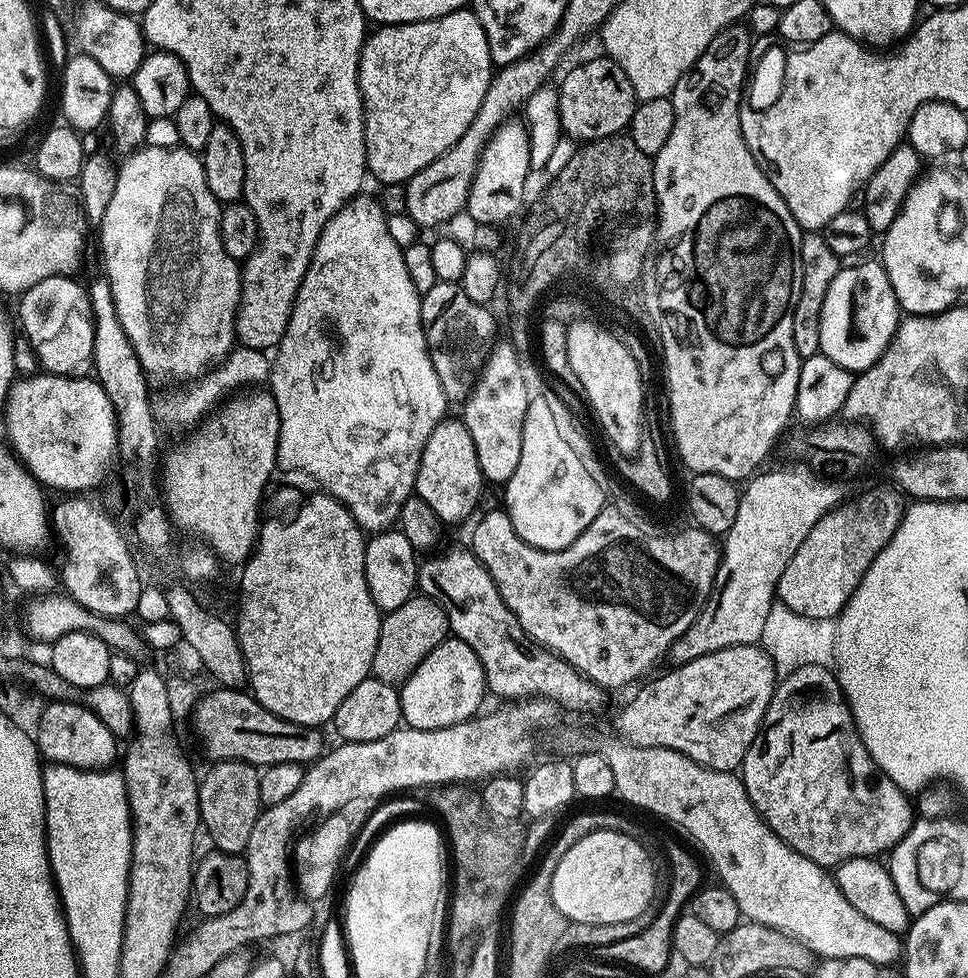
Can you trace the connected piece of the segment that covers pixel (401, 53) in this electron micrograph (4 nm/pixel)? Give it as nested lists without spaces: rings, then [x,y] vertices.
[[[467,7],[460,8],[436,20],[419,20],[413,24],[385,24],[375,29],[377,32],[367,37],[364,49],[360,51],[360,69],[358,82],[360,83],[360,97],[364,100],[364,141],[366,142],[366,158],[368,159],[367,171],[372,172],[384,184],[403,185],[411,176],[418,174],[430,162],[434,162],[442,154],[446,154],[466,134],[470,122],[478,114],[482,106],[482,98],[486,98],[486,90],[490,86],[494,75],[494,65],[490,46],[486,42],[486,34],[482,30],[482,22],[478,22],[475,11]]]

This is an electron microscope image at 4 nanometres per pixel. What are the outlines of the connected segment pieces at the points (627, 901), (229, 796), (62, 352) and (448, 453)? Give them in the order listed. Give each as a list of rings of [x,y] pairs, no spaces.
[[[596,832],[590,834],[586,838],[582,838],[582,842],[578,842],[574,846],[570,846],[570,850],[566,850],[564,857],[559,860],[554,870],[554,878],[552,879],[552,897],[554,898],[554,906],[561,914],[564,915],[573,924],[602,924],[604,922],[630,922],[630,918],[638,918],[638,914],[642,914],[647,910],[649,904],[653,903],[656,895],[655,878],[657,865],[652,864],[652,860],[648,857],[648,852],[644,849],[645,845],[634,837],[628,837],[620,832]]]
[[[218,760],[211,767],[198,780],[200,823],[203,831],[208,831],[213,849],[233,854],[243,853],[250,840],[250,832],[262,811],[258,794],[260,772],[257,765],[248,764],[244,760]]]
[[[51,276],[35,283],[21,295],[22,332],[36,350],[39,367],[49,375],[82,378],[93,369],[93,330],[91,297],[73,277]]]
[[[463,419],[441,420],[438,426],[434,426],[422,450],[420,469],[416,475],[415,495],[430,506],[439,521],[445,525],[456,526],[467,519],[472,512],[477,511],[478,492],[485,483],[484,474],[480,471],[474,439]]]

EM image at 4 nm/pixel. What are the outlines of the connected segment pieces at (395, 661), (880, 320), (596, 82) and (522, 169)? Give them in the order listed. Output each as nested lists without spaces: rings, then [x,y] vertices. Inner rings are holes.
[[[413,594],[409,600],[402,602],[402,606],[398,606],[398,610],[387,613],[381,619],[380,629],[378,630],[378,646],[374,646],[371,675],[387,684],[402,686],[408,681],[410,674],[414,674],[414,670],[418,670],[418,666],[422,666],[422,662],[430,654],[430,650],[437,648],[443,640],[449,639],[449,636],[450,629],[444,607],[438,601],[433,600],[431,596]]]
[[[868,260],[865,264],[852,262],[841,267],[840,273],[826,290],[826,302],[820,319],[820,352],[826,358],[838,362],[846,370],[859,374],[874,366],[886,350],[902,319],[902,309],[896,303],[896,295],[890,286],[883,263]]]
[[[588,60],[572,68],[558,84],[561,97],[561,123],[565,133],[577,136],[577,141],[587,142],[623,133],[638,103],[630,78],[624,76],[622,66],[612,60]]]
[[[505,119],[479,152],[476,170],[472,174],[472,184],[468,188],[468,207],[466,216],[477,225],[485,225],[489,219],[499,219],[513,209],[520,196],[521,180],[527,179],[532,167],[528,129],[519,120]]]

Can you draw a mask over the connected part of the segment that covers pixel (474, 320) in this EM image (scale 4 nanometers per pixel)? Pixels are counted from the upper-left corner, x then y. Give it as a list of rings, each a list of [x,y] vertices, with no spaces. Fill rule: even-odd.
[[[452,284],[452,300],[444,300],[444,308],[436,304],[436,308],[432,308],[432,312],[436,312],[432,320],[428,320],[428,312],[420,312],[430,362],[444,397],[449,402],[464,402],[468,399],[481,376],[484,364],[498,344],[496,320],[488,310],[483,304],[475,304],[460,284]]]

